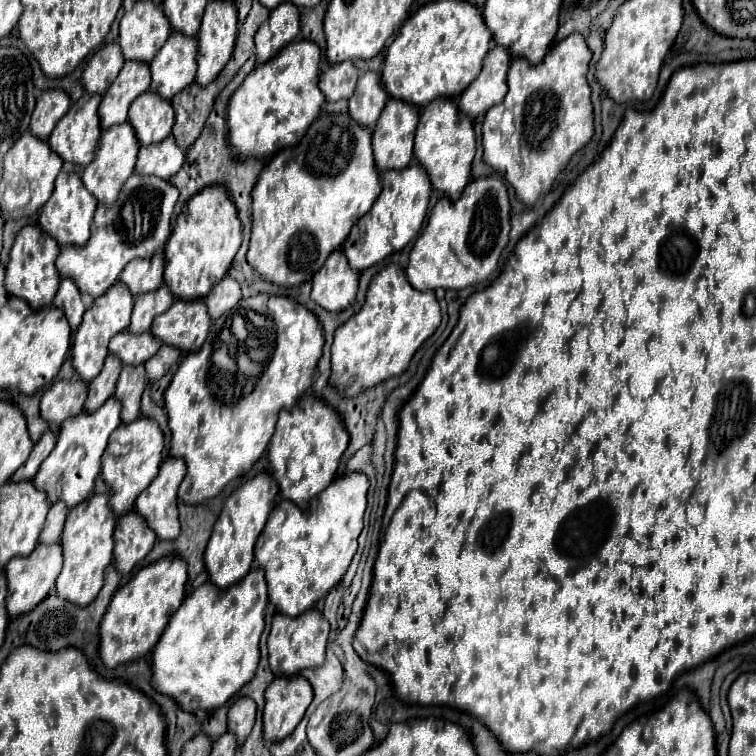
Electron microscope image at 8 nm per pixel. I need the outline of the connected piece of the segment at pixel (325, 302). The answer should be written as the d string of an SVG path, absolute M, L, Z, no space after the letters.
M336 250L312 278L312 300L330 312L346 310L358 292L358 272L350 268L346 256Z

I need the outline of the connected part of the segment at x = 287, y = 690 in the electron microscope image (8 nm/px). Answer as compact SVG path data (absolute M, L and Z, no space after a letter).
M280 676L266 690L264 728L262 736L268 744L284 740L300 724L308 704L312 702L312 688L306 678Z

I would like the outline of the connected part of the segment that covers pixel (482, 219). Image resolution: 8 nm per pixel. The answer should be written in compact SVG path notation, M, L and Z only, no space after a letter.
M496 176L470 182L460 200L448 206L448 198L438 200L432 208L426 228L416 238L406 276L416 290L452 288L462 290L488 278L500 260L510 232L510 202L506 184Z

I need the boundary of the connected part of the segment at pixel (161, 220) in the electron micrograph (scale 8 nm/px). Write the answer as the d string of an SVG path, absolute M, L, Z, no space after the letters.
M132 174L122 186L114 204L102 204L92 218L92 234L84 246L66 246L60 250L56 270L60 278L76 282L82 294L102 296L120 276L124 266L134 258L152 258L160 252L170 236L170 218L178 190L162 178Z

